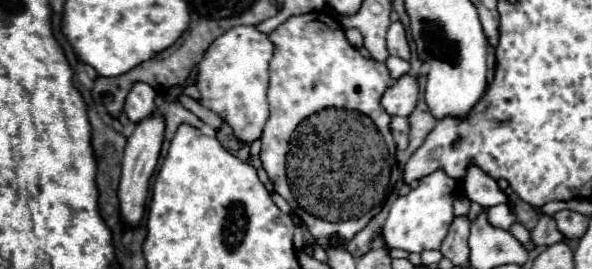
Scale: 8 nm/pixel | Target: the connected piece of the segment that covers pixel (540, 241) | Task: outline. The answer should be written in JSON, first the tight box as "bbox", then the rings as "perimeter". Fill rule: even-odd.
{"bbox":[531,211,563,245],"perimeter":[[[537,211],[539,215],[539,223],[537,227],[531,231],[531,239],[535,245],[553,245],[559,243],[563,239],[563,235],[559,233],[555,219],[551,215],[545,215],[543,211]]]}

